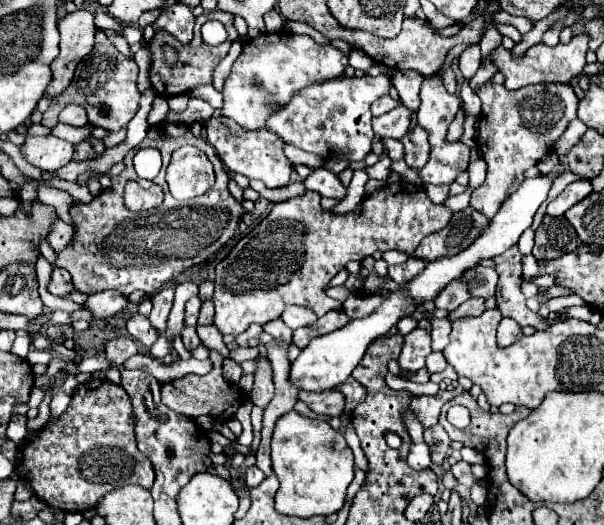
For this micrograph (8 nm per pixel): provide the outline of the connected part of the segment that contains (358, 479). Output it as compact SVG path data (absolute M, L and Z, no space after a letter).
M356 468L356 476L354 476L352 484L348 486L348 494L346 494L346 504L352 504L352 500L354 500L354 496L356 496L356 492L360 490L362 482L364 482L364 472L362 472L360 468Z

